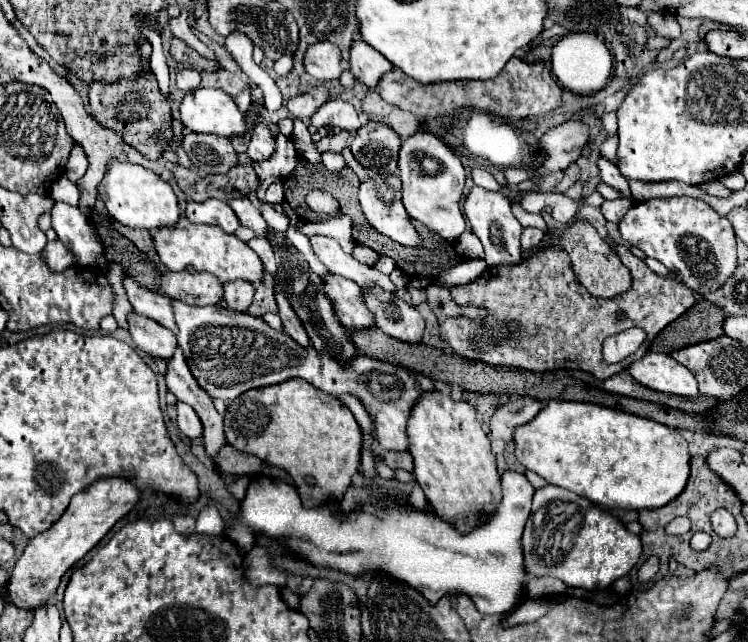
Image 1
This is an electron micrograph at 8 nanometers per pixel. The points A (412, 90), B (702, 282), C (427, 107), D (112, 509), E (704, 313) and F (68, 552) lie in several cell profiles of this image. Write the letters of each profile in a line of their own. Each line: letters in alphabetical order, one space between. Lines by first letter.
A C
B
D F
E

